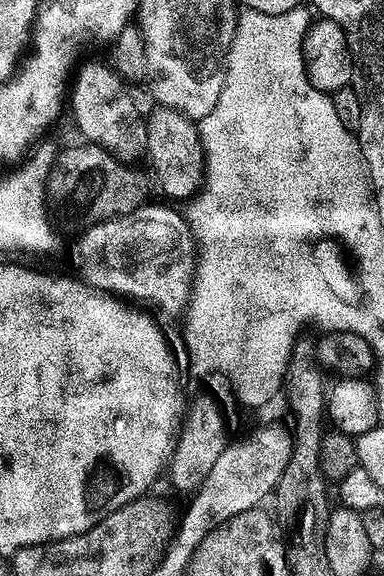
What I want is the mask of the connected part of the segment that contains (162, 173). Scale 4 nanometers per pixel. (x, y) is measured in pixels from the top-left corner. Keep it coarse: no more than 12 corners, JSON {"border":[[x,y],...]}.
{"border":[[176,109],[146,118],[163,192],[187,201],[206,180],[199,127]]}

